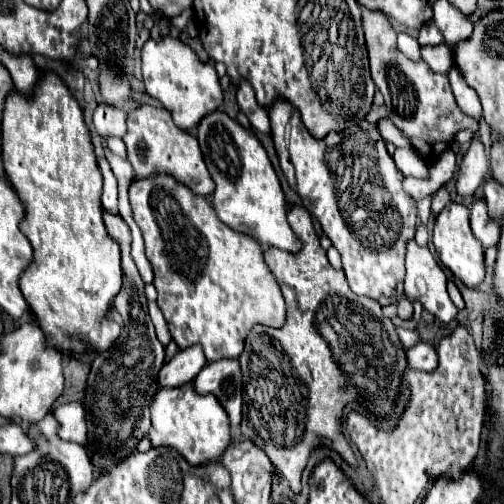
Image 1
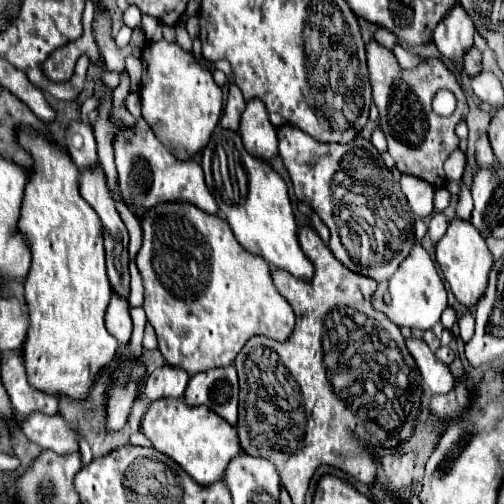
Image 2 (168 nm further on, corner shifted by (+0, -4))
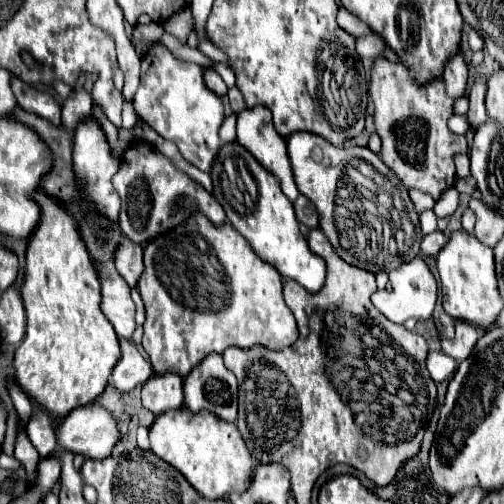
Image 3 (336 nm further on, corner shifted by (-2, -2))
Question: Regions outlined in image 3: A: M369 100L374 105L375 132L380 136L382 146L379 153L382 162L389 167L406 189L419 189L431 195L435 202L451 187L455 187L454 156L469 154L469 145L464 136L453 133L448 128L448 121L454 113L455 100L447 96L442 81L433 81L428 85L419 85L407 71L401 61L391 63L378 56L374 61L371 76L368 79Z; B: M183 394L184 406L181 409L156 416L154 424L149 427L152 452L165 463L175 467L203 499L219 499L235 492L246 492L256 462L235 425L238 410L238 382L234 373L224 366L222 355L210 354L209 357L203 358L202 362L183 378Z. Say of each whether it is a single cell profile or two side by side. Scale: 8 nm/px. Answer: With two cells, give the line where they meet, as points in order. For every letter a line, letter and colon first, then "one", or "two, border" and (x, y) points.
A: one
B: two, border (183, 407), (185, 406), (192, 412), (203, 409), (209, 410), (226, 421), (234, 422)

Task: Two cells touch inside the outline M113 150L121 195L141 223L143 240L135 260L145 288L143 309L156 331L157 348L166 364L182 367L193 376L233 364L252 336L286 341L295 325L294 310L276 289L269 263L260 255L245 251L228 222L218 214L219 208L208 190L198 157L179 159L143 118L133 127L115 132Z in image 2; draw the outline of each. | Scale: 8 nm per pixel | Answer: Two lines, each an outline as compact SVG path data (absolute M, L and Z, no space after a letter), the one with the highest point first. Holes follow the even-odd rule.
M139 118L133 127L115 132L113 150L121 195L136 217L141 218L145 211L158 203L170 201L186 201L210 214L219 212L216 200L206 185L198 157L179 159L171 148L158 139L143 118Z
M170 201L154 205L151 209L145 211L139 220L143 240L135 260L138 270L140 270L142 275L145 288L143 309L146 311L147 321L151 323L151 327L156 331L158 338L157 348L164 356L166 364L182 367L190 376L193 376L208 371L208 369L228 367L228 365L233 364L240 350L244 348L244 345L246 345L246 342L248 342L252 336L265 336L281 342L286 341L288 336L292 334L295 325L295 313L290 303L286 301L285 297L280 295L280 292L278 292L278 289L276 289L273 283L271 276L273 269L271 269L269 263L265 262L265 259L260 258L260 255L245 251L244 247L240 246L240 243L237 243L232 229L228 226L228 222L225 222L224 218L218 213L210 214L186 201Z

